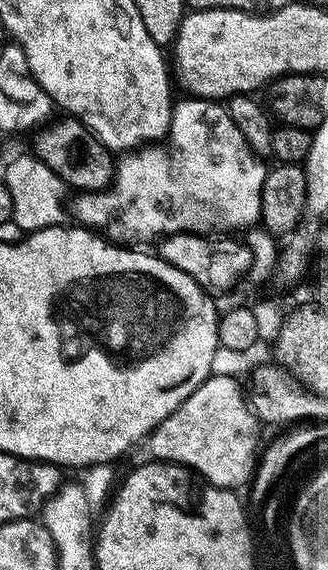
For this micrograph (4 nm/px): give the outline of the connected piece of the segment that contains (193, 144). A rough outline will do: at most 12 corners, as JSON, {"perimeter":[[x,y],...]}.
{"perimeter":[[188,96],[74,220],[115,243],[247,229],[268,166]]}

